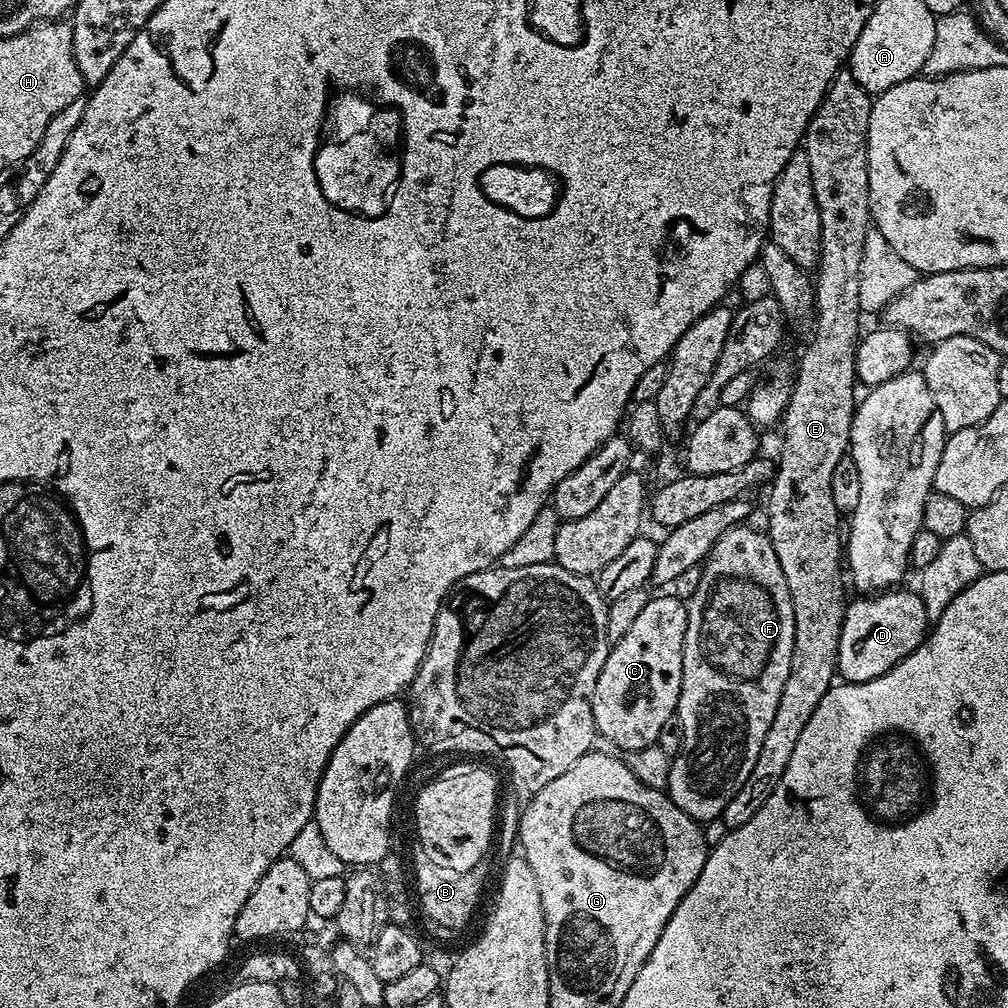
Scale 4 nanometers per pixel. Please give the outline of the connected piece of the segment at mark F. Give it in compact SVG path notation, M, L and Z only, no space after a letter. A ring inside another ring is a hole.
M748 527L732 528L713 546L712 555L702 565L698 590L694 590L691 600L687 601L688 625L682 654L682 678L688 678L688 700L684 700L684 704L692 704L692 696L706 696L706 698L698 704L696 716L684 716L680 719L688 720L688 737L682 738L680 753L671 757L666 791L669 798L678 806L678 810L682 810L691 820L697 822L723 817L724 807L730 802L730 798L734 798L734 794L742 790L746 778L750 778L750 770L758 758L758 750L762 750L762 738L766 738L766 730L770 730L770 722L774 722L774 710L778 710L778 702L782 698L782 686L786 686L786 678L790 678L792 669L796 623L794 622L794 606L790 598L790 586L786 586L786 574L782 574L782 566L778 566L778 554L774 554L772 541L763 531L755 532L754 529Z

